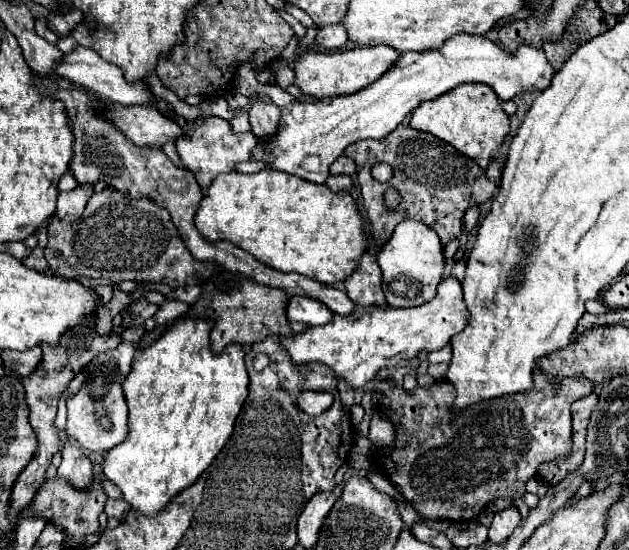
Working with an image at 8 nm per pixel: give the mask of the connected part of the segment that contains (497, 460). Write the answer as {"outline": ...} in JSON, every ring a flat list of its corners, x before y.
{"outline":[[537,369,533,373,533,387,523,393,505,395,489,401,479,401,469,407,453,409,455,387,449,381,437,381,431,389,415,387,413,395,405,393,403,387,395,387,391,379,375,385,383,393,379,411,393,421,397,427,397,445,389,457,379,461,381,473,397,485,401,495,425,517,467,521,478,517,493,499,499,497,523,497,525,483,537,475,537,467,545,461,567,459,571,455,571,403,593,393,595,385,587,379,563,381,561,385,549,383,549,379]]}

